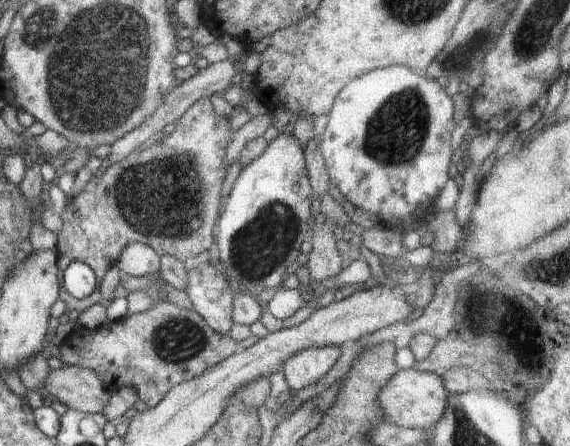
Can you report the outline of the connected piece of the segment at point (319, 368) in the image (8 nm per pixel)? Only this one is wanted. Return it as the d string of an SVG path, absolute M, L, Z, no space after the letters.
M316 346L290 357L282 366L285 381L293 394L318 384L336 364L341 355L340 346Z

